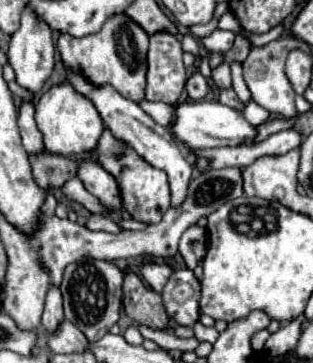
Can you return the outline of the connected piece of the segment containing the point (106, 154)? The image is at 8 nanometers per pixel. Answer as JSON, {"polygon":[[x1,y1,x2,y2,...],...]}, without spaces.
{"polygon":[[104,131,102,139,98,141,98,147,94,149,94,157,118,181,122,201,124,201,124,211,128,211,132,215,132,219,146,221,146,223,158,223,158,219,162,219,162,215,170,209,168,175,164,171,148,165,142,157,138,157,138,153,132,147,118,143,118,139,114,139,110,135,110,131]]}

